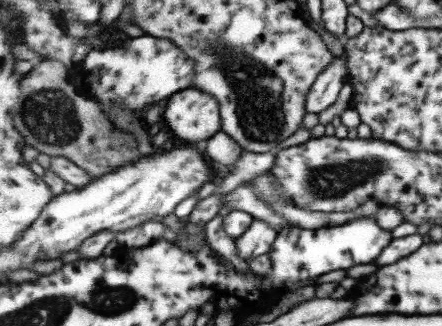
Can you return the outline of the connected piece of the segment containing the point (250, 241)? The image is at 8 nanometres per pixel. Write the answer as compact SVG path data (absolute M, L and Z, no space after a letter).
M254 220L252 226L236 240L240 256L244 260L268 254L277 241L278 233L268 223Z

